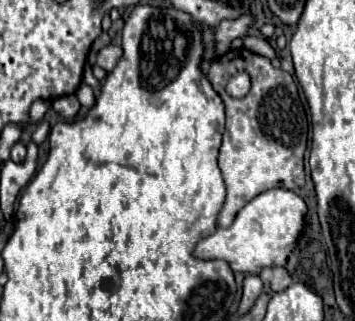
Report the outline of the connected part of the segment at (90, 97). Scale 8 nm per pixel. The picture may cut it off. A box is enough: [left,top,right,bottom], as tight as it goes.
[75,83,95,109]

